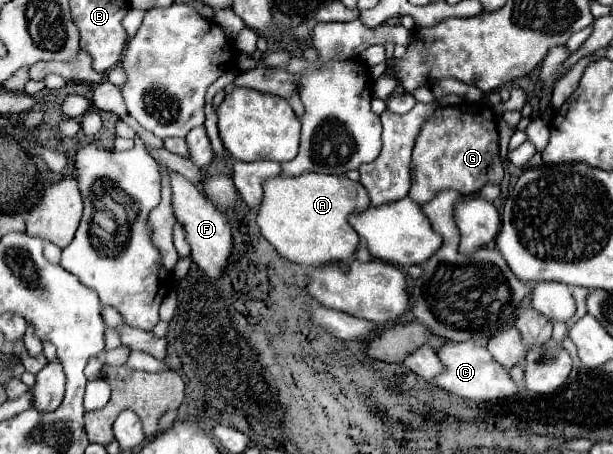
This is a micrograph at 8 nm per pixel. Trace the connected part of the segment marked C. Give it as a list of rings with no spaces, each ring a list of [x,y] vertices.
[[[445,342],[439,350],[437,356],[443,364],[443,372],[431,380],[431,384],[473,400],[473,402],[489,402],[489,400],[499,400],[499,398],[509,398],[517,394],[517,386],[513,384],[511,376],[497,364],[493,362],[493,356],[485,346],[477,346],[473,342]]]

